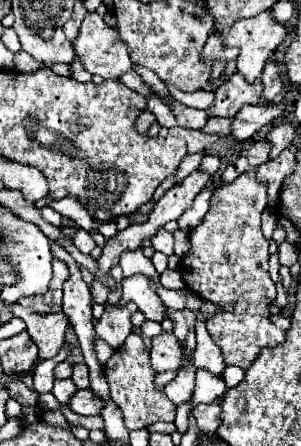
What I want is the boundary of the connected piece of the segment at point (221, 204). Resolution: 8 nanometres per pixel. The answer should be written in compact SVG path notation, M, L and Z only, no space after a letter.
M255 170L243 172L243 176L239 176L235 182L227 186L219 186L211 196L209 212L205 214L203 222L189 232L191 250L187 252L187 256L181 258L181 274L189 290L203 300L219 302L225 308L207 320L207 330L213 342L221 348L225 364L239 366L243 370L247 370L257 360L263 348L275 348L285 340L285 332L279 330L269 320L269 312L267 312L269 302L275 298L275 284L269 278L269 266L267 266L269 242L263 238L261 232L261 214L265 206L267 206L267 190L263 184L255 180Z

